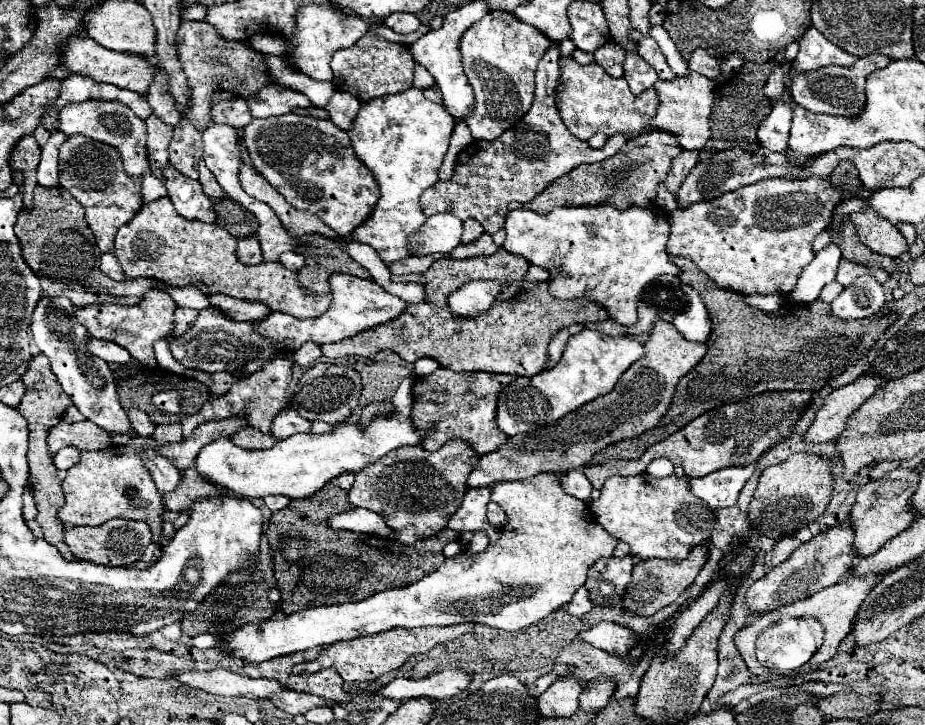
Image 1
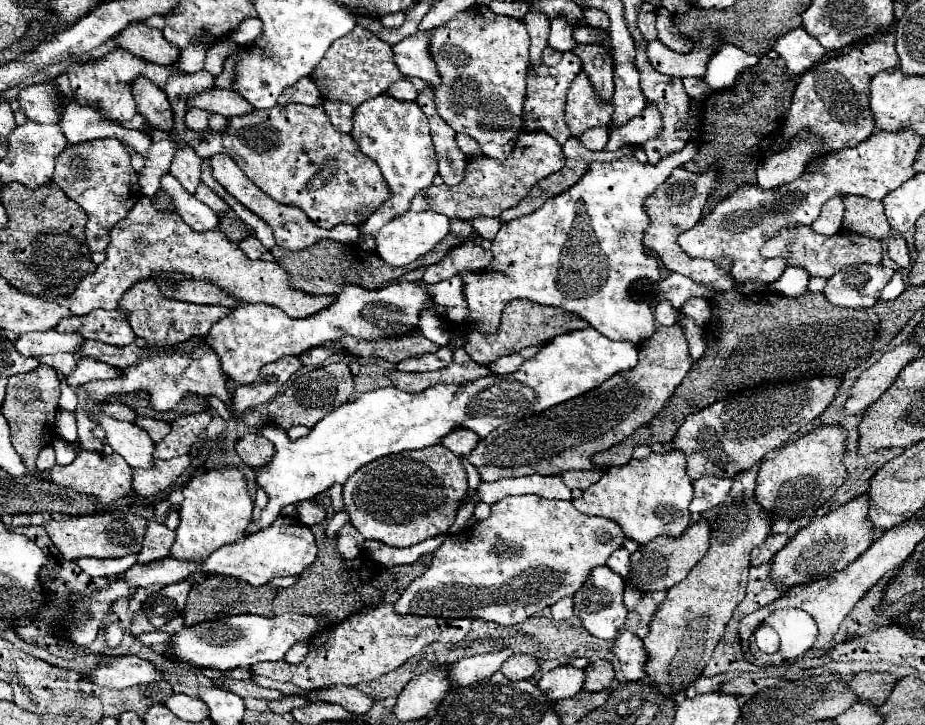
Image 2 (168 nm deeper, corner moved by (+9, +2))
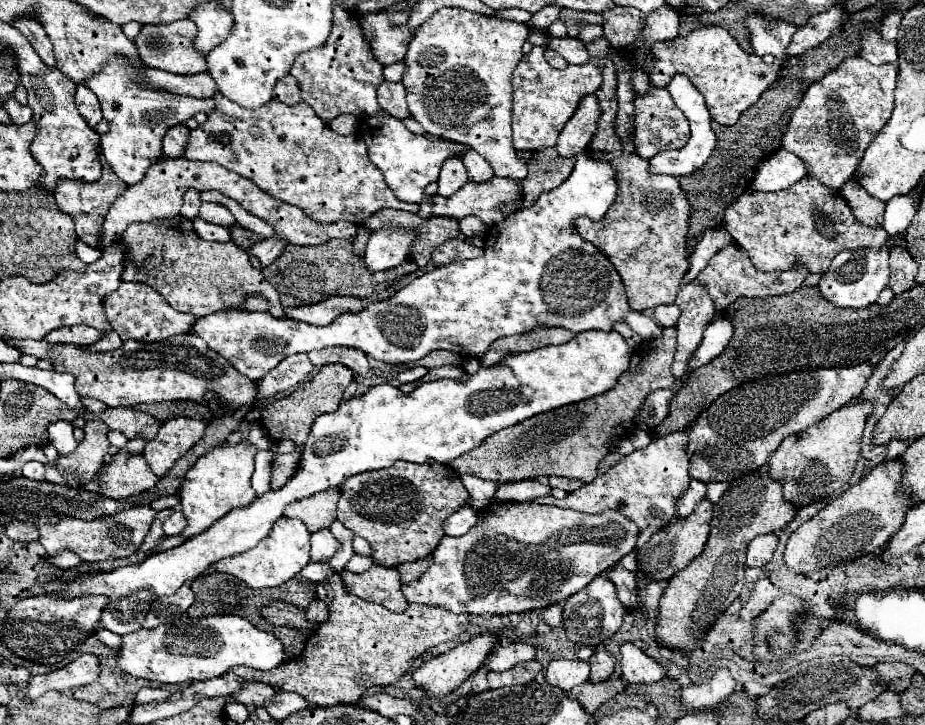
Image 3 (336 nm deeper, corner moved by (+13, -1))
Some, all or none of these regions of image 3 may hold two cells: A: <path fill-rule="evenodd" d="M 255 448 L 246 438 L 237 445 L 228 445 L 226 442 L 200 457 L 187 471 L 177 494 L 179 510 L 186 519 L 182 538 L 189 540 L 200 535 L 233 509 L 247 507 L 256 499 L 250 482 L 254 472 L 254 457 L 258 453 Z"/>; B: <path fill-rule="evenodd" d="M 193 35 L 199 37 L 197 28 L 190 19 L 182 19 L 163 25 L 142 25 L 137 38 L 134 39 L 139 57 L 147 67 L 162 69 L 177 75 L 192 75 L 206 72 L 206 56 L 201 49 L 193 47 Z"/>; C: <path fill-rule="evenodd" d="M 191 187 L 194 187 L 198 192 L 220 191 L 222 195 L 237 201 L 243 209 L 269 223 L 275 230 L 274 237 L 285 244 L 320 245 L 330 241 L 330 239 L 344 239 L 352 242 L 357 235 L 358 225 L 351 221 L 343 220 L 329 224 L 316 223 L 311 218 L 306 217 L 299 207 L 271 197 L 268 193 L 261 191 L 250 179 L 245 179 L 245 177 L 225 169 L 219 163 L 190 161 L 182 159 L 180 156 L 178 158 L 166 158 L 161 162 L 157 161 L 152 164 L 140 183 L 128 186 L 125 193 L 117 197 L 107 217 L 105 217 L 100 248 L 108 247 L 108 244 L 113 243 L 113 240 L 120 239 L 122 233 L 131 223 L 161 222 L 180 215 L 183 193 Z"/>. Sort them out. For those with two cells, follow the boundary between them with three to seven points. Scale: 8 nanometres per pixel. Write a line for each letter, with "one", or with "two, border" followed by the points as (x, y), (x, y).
A: one
B: one
C: one

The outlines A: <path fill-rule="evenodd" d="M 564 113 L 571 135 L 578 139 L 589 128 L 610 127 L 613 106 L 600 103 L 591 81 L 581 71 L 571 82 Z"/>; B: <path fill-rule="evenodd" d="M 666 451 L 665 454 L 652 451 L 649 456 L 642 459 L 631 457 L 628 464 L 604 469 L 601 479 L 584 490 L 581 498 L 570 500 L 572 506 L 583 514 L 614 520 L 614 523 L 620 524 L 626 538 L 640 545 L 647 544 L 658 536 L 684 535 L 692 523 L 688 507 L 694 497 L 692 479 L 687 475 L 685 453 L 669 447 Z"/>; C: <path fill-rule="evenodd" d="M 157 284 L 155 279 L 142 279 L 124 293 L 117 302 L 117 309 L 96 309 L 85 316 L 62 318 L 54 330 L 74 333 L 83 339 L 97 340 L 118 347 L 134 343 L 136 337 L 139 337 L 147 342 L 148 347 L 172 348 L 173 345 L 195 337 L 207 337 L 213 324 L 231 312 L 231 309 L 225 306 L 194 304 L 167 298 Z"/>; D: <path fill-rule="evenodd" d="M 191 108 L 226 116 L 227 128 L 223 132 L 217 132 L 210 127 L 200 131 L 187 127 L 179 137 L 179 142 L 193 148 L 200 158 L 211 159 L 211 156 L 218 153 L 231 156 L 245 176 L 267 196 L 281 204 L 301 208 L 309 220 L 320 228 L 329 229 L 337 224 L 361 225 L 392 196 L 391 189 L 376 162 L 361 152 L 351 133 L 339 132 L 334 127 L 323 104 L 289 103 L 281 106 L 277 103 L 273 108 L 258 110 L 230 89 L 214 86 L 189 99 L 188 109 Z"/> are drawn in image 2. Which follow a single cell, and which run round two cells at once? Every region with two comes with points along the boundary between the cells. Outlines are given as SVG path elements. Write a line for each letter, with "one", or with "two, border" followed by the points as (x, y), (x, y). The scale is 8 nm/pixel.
A: one
B: one
C: two, border (115, 309), (120, 310), (126, 316), (128, 324), (136, 336)
D: two, border (254, 109), (242, 115), (230, 115), (227, 118)

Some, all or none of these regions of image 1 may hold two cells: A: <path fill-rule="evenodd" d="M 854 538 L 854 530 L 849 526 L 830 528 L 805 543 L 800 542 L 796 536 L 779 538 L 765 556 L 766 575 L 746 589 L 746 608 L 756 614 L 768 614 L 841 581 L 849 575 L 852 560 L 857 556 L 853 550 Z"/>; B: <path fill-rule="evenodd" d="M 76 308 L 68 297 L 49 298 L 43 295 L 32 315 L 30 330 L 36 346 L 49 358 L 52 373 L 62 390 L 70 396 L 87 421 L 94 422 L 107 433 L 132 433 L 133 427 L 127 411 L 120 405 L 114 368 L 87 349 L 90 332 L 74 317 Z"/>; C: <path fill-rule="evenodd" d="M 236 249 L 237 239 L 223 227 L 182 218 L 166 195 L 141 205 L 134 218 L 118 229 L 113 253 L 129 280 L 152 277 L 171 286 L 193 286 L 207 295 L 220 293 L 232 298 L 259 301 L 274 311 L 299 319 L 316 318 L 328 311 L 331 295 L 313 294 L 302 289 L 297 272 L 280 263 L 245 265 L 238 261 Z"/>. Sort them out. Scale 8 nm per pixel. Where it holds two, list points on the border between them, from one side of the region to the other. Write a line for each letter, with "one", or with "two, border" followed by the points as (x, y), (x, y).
A: two, border (802, 543), (780, 564), (767, 571)
B: one
C: one

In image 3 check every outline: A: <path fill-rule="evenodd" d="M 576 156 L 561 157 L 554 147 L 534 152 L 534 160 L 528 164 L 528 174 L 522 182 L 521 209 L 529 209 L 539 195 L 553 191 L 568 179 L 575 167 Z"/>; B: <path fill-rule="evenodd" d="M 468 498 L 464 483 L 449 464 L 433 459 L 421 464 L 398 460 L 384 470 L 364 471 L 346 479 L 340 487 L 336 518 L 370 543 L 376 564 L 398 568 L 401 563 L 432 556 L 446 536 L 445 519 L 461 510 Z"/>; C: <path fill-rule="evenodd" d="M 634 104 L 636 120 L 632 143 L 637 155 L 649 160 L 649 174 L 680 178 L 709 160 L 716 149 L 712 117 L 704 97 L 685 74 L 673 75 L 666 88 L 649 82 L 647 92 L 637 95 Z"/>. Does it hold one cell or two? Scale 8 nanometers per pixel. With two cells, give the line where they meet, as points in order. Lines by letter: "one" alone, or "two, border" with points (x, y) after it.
A: one
B: one
C: two, border (666, 87), (674, 104), (688, 123), (689, 135), (679, 148), (662, 150), (649, 160)

